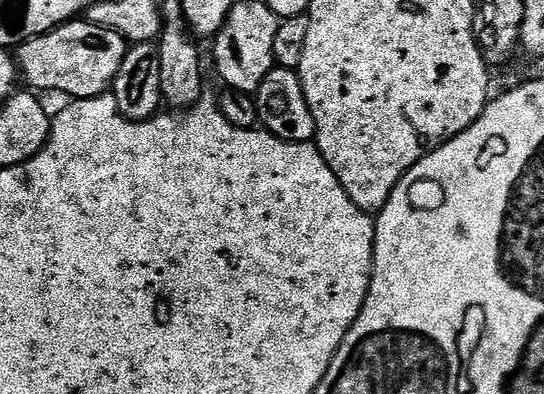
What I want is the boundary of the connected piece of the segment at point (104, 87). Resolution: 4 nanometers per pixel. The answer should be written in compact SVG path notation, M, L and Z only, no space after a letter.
M89 19L65 21L60 27L17 46L16 64L20 70L21 80L23 82L26 80L31 85L27 85L31 90L43 89L46 93L63 93L66 99L75 101L98 97L113 86L116 75L120 71L120 63L124 63L126 58L128 41L125 41L122 36L119 30L109 29L103 25L93 25Z

